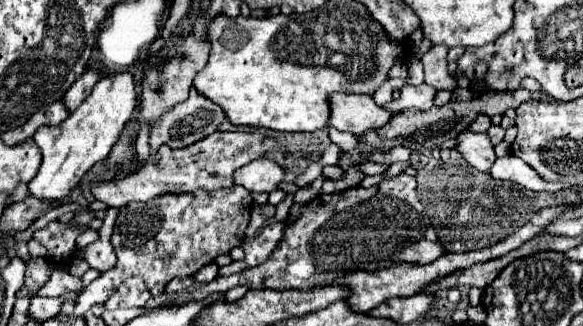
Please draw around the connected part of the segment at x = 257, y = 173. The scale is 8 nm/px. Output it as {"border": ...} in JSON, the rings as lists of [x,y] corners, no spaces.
{"border":[[[269,159],[251,161],[239,171],[235,171],[235,183],[243,185],[251,193],[277,191],[283,179],[285,179],[283,167],[279,167],[275,161],[269,161]]]}

